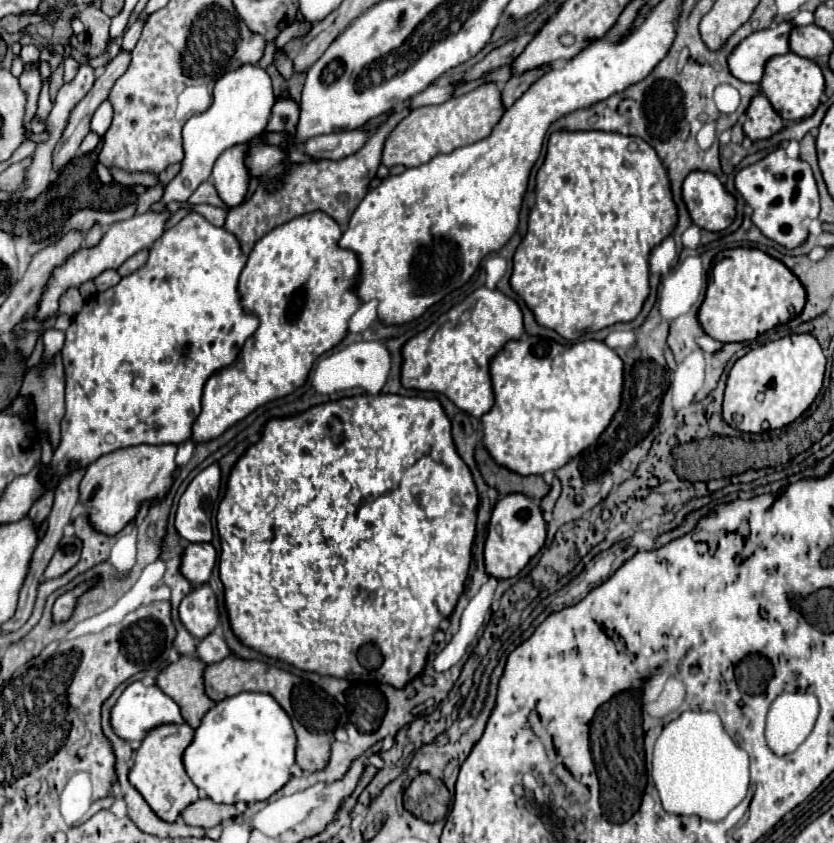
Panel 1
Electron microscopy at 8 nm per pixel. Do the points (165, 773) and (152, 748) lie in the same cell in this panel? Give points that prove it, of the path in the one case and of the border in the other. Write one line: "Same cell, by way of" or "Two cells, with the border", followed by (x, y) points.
Same cell, by way of (159, 761)

